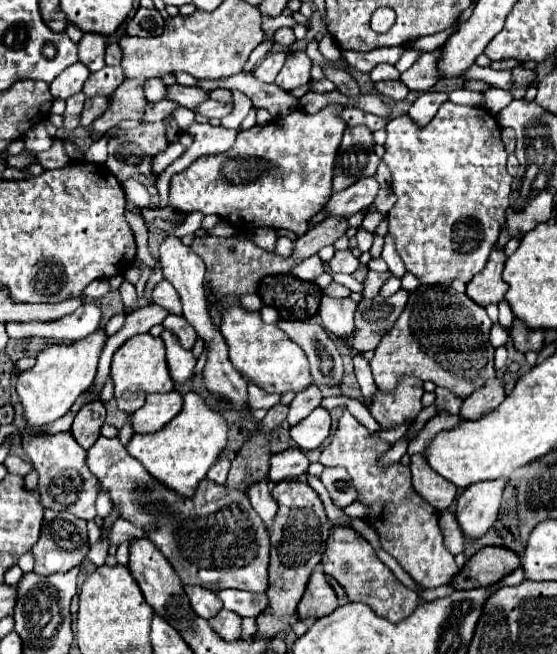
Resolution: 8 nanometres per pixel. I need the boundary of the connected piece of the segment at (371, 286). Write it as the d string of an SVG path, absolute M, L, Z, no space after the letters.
M368 271L368 275L366 275L366 279L364 279L364 291L362 291L362 295L366 297L366 299L374 299L378 293L380 293L380 287L384 285L384 281L390 277L390 271L386 271L386 273L376 273L376 271Z

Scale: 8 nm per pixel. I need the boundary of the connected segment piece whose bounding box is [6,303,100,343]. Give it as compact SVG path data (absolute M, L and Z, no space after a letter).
M86 303L76 309L72 315L66 315L58 321L8 321L6 331L12 339L58 339L58 341L80 341L94 333L100 323L100 309L94 303Z

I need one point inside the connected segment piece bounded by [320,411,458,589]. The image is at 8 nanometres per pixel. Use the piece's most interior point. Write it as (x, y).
(407, 525)

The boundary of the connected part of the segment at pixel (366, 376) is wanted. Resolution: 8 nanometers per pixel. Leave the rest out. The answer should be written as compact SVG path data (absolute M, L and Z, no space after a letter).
M354 355L354 369L356 369L356 377L360 383L362 395L366 399L366 405L370 405L370 393L374 393L374 389L376 389L376 383L372 381L370 363L362 355Z

